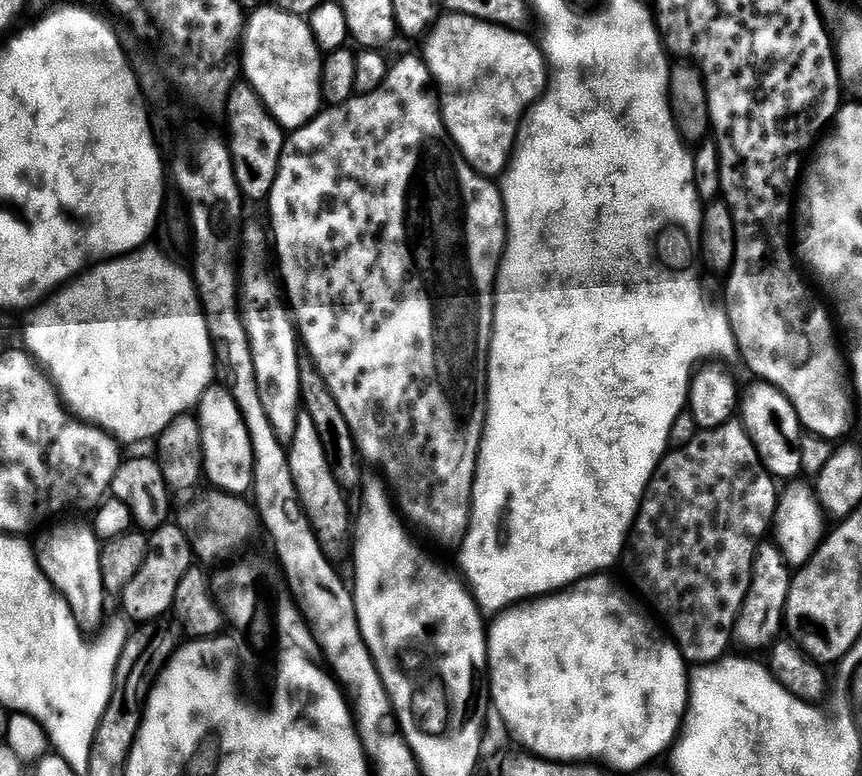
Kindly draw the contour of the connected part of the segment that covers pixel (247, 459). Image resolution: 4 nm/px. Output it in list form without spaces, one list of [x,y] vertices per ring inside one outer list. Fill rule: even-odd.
[[[213,386],[205,390],[198,405],[198,419],[202,430],[202,450],[204,451],[204,476],[213,489],[229,492],[232,496],[244,496],[252,492],[254,478],[254,450],[250,446],[250,434],[246,422],[223,386]]]

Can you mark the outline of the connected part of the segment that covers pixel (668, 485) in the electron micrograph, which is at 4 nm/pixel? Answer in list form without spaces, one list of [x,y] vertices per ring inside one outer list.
[[[727,422],[716,428],[697,431],[696,435],[687,444],[673,447],[664,453],[656,472],[652,475],[652,481],[648,483],[647,490],[640,502],[640,510],[636,514],[636,520],[632,523],[628,543],[626,545],[626,564],[628,560],[628,572],[632,580],[648,595],[648,600],[660,611],[662,619],[668,623],[667,631],[674,641],[685,661],[689,665],[699,666],[702,664],[715,664],[717,660],[725,659],[729,655],[728,647],[734,640],[736,620],[740,617],[740,611],[744,605],[744,599],[752,585],[752,571],[756,561],[756,551],[760,548],[764,536],[769,535],[776,519],[776,501],[778,499],[777,481],[768,473],[766,466],[758,458],[758,450],[750,438],[748,431],[744,429],[743,423]]]

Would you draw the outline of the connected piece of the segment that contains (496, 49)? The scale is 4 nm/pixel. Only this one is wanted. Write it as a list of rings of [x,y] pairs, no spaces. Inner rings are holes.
[[[448,12],[437,19],[432,31],[423,41],[422,59],[431,70],[432,79],[438,89],[440,115],[444,117],[448,137],[452,139],[464,161],[480,176],[503,177],[516,147],[521,123],[528,109],[540,99],[548,86],[550,69],[546,57],[537,41],[535,44],[524,34],[520,30],[502,28],[499,24],[487,24],[484,20]]]

